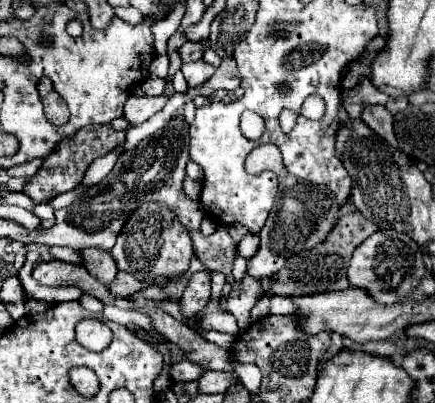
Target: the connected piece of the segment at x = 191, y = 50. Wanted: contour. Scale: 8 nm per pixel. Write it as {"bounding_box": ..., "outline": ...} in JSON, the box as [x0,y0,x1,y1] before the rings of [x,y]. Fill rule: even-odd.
{"bounding_box":[178,41,204,63],"outline":[[[186,41],[186,43],[178,49],[178,55],[180,55],[182,63],[200,61],[200,59],[202,59],[202,53],[204,53],[204,49],[202,49],[198,43],[190,43],[190,41]]]}

